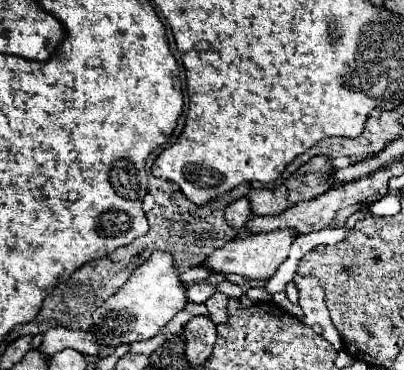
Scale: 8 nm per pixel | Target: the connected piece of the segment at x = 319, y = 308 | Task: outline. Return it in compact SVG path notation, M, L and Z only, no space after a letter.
M299 275L293 277L293 283L297 285L299 295L301 295L299 305L301 305L303 313L305 313L303 323L309 325L309 327L321 325L323 327L323 337L337 351L341 351L343 343L341 343L341 337L337 335L337 329L333 327L333 323L329 319L329 311L325 307L325 295L323 295L323 289L319 287L319 283L313 277L299 277Z

